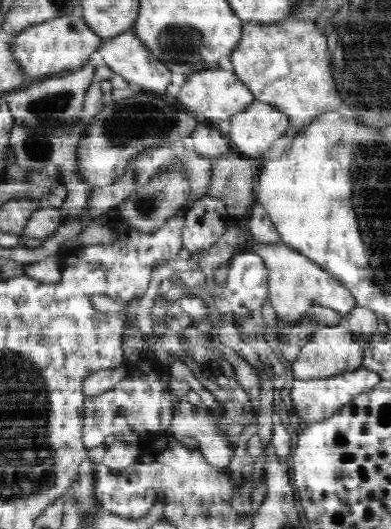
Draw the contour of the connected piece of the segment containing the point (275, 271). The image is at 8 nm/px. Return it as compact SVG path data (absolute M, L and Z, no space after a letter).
M282 244L260 245L255 250L268 268L267 286L271 305L274 307L280 323L296 324L305 319L305 313L314 304L328 306L345 319L348 313L357 306L356 298L342 282L339 282L329 271L322 269L314 260L302 255L299 251Z

